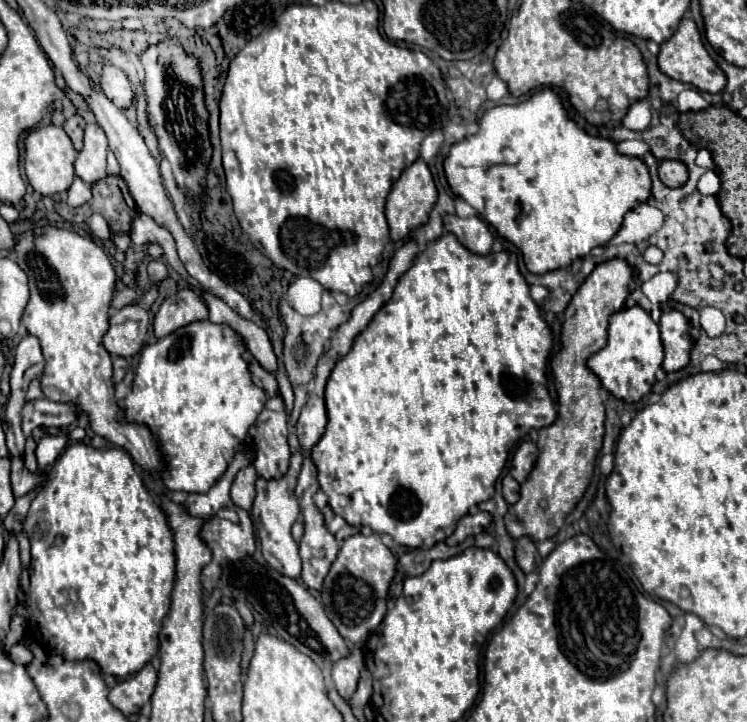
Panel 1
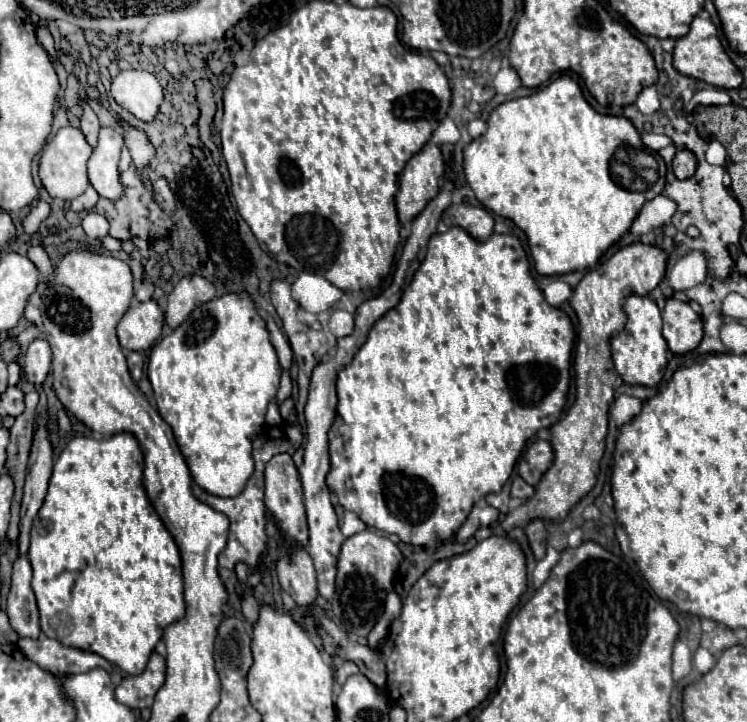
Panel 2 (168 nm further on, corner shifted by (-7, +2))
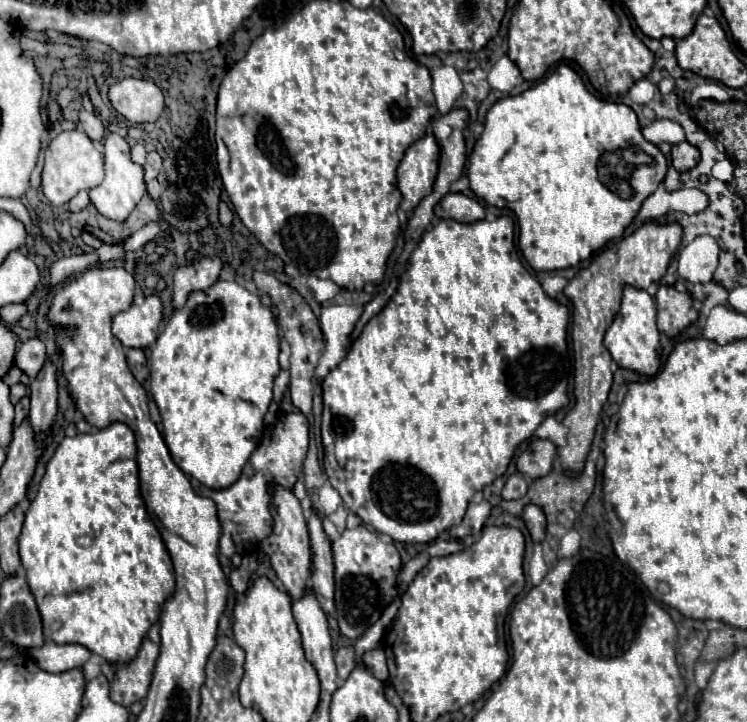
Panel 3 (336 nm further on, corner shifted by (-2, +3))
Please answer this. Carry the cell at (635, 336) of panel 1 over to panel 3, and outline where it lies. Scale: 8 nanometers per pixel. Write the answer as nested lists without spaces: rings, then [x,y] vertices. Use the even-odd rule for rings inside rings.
[[[626,285],[622,293],[622,305],[620,311],[616,313],[612,325],[604,333],[604,347],[610,351],[612,359],[626,369],[638,371],[642,375],[652,375],[660,367],[660,357],[658,357],[658,345],[660,345],[660,333],[656,327],[656,305],[654,299],[636,287]]]

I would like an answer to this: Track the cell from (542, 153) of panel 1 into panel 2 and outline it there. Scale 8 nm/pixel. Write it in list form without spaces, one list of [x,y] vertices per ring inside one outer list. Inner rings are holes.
[[[559,76],[557,80],[553,80],[549,86],[543,86],[539,88],[537,92],[533,92],[531,96],[525,96],[525,98],[515,98],[515,100],[509,100],[509,102],[503,102],[499,104],[489,120],[487,120],[487,132],[479,138],[475,138],[469,146],[465,146],[463,150],[463,172],[465,172],[465,180],[469,184],[469,188],[475,192],[477,200],[491,212],[495,214],[501,214],[503,218],[509,218],[513,220],[525,234],[527,234],[527,240],[529,240],[529,250],[531,250],[531,256],[535,260],[535,270],[543,276],[561,276],[561,274],[567,274],[567,272],[573,272],[573,270],[585,270],[585,268],[591,268],[597,264],[599,256],[613,244],[617,242],[629,228],[631,228],[631,222],[633,218],[639,214],[641,206],[649,200],[653,200],[655,196],[659,196],[663,192],[663,186],[665,186],[665,164],[661,160],[661,156],[657,152],[651,152],[643,146],[641,142],[641,136],[639,132],[635,130],[635,126],[627,120],[627,118],[617,118],[617,116],[601,116],[599,112],[595,112],[589,102],[583,98],[581,94],[581,88],[575,80],[571,80],[569,76]],[[617,150],[623,150],[627,152],[627,158],[625,162],[621,164],[621,178],[617,180],[613,176],[613,160],[617,156]],[[637,152],[637,162],[631,160],[631,156]]]

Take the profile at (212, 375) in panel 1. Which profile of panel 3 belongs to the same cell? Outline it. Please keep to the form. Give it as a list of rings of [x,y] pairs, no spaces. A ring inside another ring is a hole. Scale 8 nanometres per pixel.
[[[218,279],[212,287],[208,287],[204,291],[192,291],[188,295],[186,305],[180,309],[174,309],[172,317],[168,319],[164,331],[158,335],[156,345],[150,351],[150,393],[160,409],[160,417],[162,417],[162,425],[164,425],[162,435],[164,435],[164,441],[170,449],[170,455],[172,455],[174,463],[186,475],[192,475],[194,479],[198,479],[200,483],[204,483],[206,487],[212,487],[212,489],[224,489],[224,487],[232,485],[232,481],[236,481],[236,477],[240,477],[242,467],[250,459],[252,451],[258,447],[256,439],[262,439],[264,413],[268,411],[268,405],[272,403],[272,385],[274,385],[274,379],[280,371],[278,353],[280,353],[280,331],[278,331],[274,309],[270,305],[264,305],[260,295],[250,293],[244,285],[240,285],[236,281],[220,281]]]

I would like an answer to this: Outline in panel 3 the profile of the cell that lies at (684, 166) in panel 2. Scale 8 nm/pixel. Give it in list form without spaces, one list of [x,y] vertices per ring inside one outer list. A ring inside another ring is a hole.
[[[682,141],[680,145],[672,147],[672,165],[676,171],[688,171],[700,161],[700,151],[690,145],[688,141]]]

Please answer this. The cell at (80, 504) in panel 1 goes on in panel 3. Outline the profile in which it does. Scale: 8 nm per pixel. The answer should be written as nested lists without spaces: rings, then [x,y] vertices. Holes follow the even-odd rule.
[[[112,423],[104,429],[98,429],[94,433],[80,433],[76,437],[64,437],[62,443],[58,445],[54,457],[48,461],[46,465],[46,473],[40,481],[38,493],[36,497],[30,501],[30,507],[26,511],[26,521],[18,539],[18,547],[20,547],[20,561],[26,569],[26,581],[30,585],[30,591],[38,603],[40,615],[42,615],[42,623],[44,623],[44,637],[52,639],[54,643],[78,643],[84,645],[86,649],[90,649],[96,655],[106,657],[108,661],[116,663],[116,661],[130,661],[140,645],[144,635],[148,633],[150,625],[158,621],[160,617],[160,609],[164,603],[164,597],[168,597],[168,593],[172,593],[172,561],[168,557],[168,551],[164,549],[164,543],[160,541],[160,533],[156,529],[156,525],[152,523],[152,519],[146,513],[146,505],[140,497],[140,483],[138,483],[138,465],[136,465],[136,439],[134,433],[128,425],[124,423]],[[80,535],[90,535],[92,543],[82,547],[76,543],[76,539]]]

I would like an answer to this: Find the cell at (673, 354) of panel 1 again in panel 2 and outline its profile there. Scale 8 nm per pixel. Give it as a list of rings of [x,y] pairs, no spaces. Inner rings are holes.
[[[667,300],[663,310],[663,338],[673,354],[687,354],[699,346],[703,322],[687,302]]]

